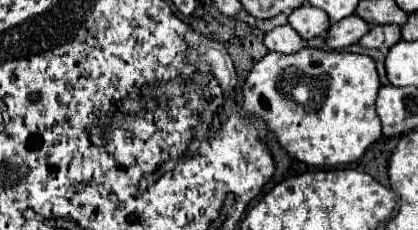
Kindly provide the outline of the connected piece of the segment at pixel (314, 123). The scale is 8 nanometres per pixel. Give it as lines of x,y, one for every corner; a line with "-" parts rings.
305,46
295,54
269,52
251,68
243,86
243,110
259,118
293,158
313,166
337,166
359,160
381,138
375,112
379,88
371,56

